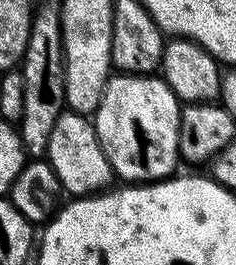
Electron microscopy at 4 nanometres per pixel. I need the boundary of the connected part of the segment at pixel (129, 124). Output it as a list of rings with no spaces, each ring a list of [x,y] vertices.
[[[115,74],[106,80],[102,91],[102,100],[92,116],[94,131],[98,134],[98,143],[104,149],[104,155],[114,169],[122,167],[126,170],[127,180],[157,181],[175,174],[174,166],[180,163],[178,154],[178,134],[180,133],[180,117],[182,107],[176,93],[166,84],[165,79],[157,74],[127,75]]]

